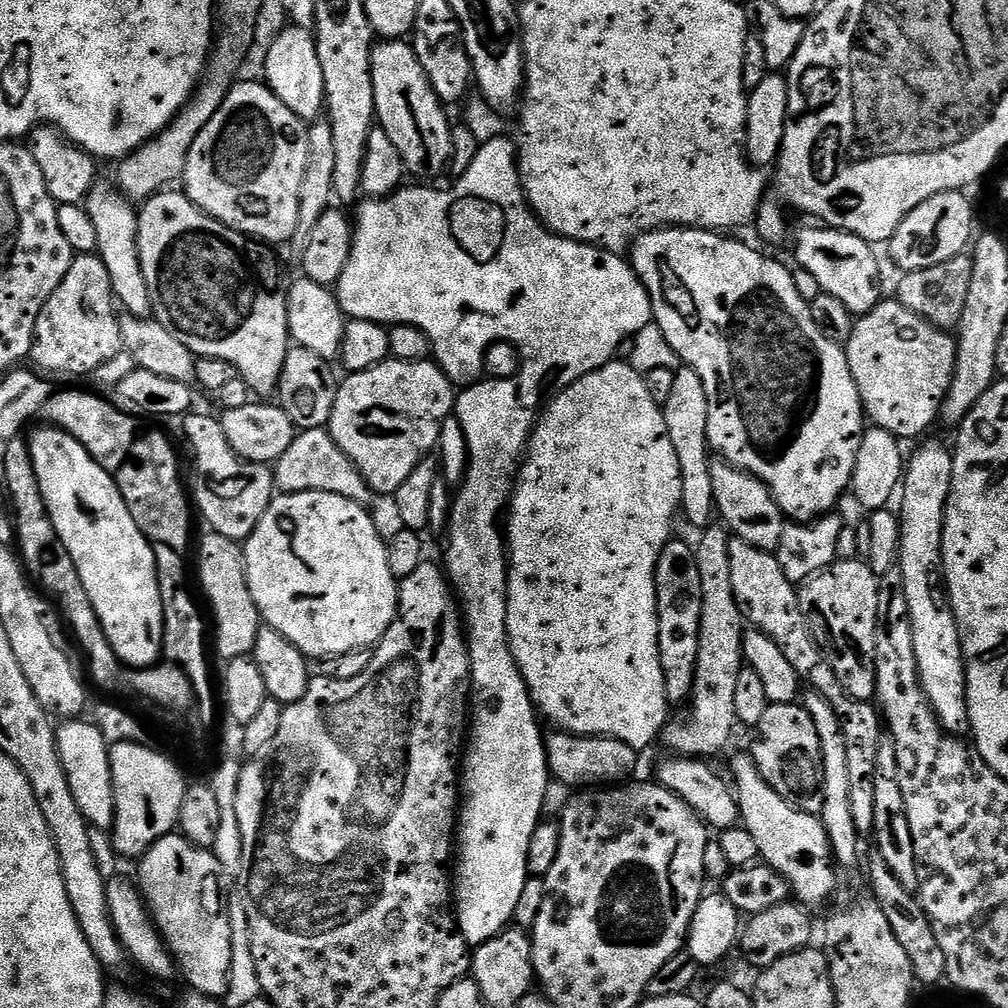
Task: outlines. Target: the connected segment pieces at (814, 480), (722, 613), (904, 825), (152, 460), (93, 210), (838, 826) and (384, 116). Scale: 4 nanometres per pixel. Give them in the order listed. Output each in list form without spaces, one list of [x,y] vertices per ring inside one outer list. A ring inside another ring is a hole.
[[[653,228],[650,232],[643,232],[641,236],[632,241],[630,249],[630,263],[636,276],[644,283],[648,297],[652,303],[652,319],[666,342],[680,357],[687,367],[694,369],[698,378],[702,380],[706,390],[706,400],[709,402],[708,420],[708,447],[713,453],[721,452],[723,463],[733,464],[744,472],[759,478],[767,488],[772,491],[780,511],[792,522],[811,522],[827,516],[844,492],[849,491],[854,462],[858,454],[858,446],[862,442],[866,431],[866,417],[864,407],[858,394],[858,386],[854,382],[854,374],[850,374],[848,359],[844,348],[839,344],[830,342],[812,317],[809,301],[798,294],[798,286],[794,286],[793,269],[779,264],[772,256],[763,256],[756,248],[743,244],[740,240],[731,240],[731,235],[721,234],[716,230],[707,228]]]
[[[723,527],[720,528],[704,528],[699,533],[700,541],[694,544],[698,570],[702,574],[702,622],[698,638],[698,666],[690,697],[692,720],[673,719],[662,729],[662,741],[669,748],[667,751],[678,756],[712,758],[708,756],[718,755],[731,742],[732,731],[738,728],[734,693],[738,674],[746,667],[746,621],[734,598],[734,586],[730,586],[730,536]]]
[[[882,742],[878,746],[878,766],[874,778],[874,841],[876,850],[882,858],[886,858],[886,866],[894,873],[894,878],[906,886],[906,890],[919,893],[920,883],[918,882],[918,858],[914,858],[914,838],[910,834],[910,822],[906,819],[906,801],[902,799],[902,786],[896,781],[898,778],[898,754],[890,742]]]
[[[160,432],[149,436],[141,435],[135,442],[136,456],[140,456],[140,521],[144,524],[142,534],[153,545],[170,546],[175,552],[183,553],[192,532],[192,516],[188,513],[190,500],[184,497],[180,485],[180,468],[176,465],[176,452],[172,444]]]
[[[100,182],[89,194],[86,207],[94,222],[94,230],[98,234],[96,252],[102,258],[102,262],[106,262],[106,270],[110,270],[110,282],[115,303],[125,313],[151,317],[153,315],[152,299],[150,290],[146,286],[146,278],[142,274],[142,262],[138,254],[138,242],[136,241],[138,212],[133,201],[112,184],[110,186]]]
[[[811,690],[805,691],[802,696],[802,706],[810,714],[814,722],[814,730],[818,730],[818,742],[822,746],[824,801],[818,815],[832,846],[835,863],[841,869],[852,868],[860,860],[859,848],[862,837],[854,824],[854,813],[850,806],[850,773],[846,763],[846,738],[842,738],[842,722],[838,722],[838,714],[834,714],[834,706],[830,706],[830,702],[822,698],[822,694]]]
[[[403,39],[377,43],[372,49],[372,77],[378,127],[402,154],[405,169],[416,176],[436,176],[443,168],[445,171],[450,164],[453,125],[448,124],[445,105],[434,94],[411,43]]]

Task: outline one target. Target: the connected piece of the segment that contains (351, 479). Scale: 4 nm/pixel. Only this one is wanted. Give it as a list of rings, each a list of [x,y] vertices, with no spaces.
[[[306,428],[297,431],[294,442],[290,442],[286,454],[282,454],[282,458],[276,460],[274,484],[284,494],[289,492],[329,492],[365,506],[371,505],[371,500],[374,500],[374,493],[368,488],[368,483],[364,481],[362,474],[354,466],[354,462],[350,462],[350,458],[346,458],[346,454],[342,454],[342,450],[336,445],[334,438],[324,428]]]

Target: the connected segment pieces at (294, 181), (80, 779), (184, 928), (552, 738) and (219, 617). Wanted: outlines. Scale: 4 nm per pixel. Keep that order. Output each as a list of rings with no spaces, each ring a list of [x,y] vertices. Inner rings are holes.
[[[264,82],[233,83],[217,113],[190,146],[183,191],[204,211],[235,232],[269,245],[291,241],[308,161],[308,129]]]
[[[72,718],[56,728],[56,745],[62,766],[66,770],[66,778],[70,782],[70,791],[74,794],[74,802],[78,802],[78,810],[82,810],[89,825],[96,830],[111,829],[116,815],[114,814],[114,786],[112,785],[112,763],[108,757],[109,745],[95,724],[84,718]]]
[[[173,834],[170,836],[163,836],[158,842],[154,842],[154,846],[150,846],[150,850],[144,856],[139,857],[138,864],[140,869],[134,875],[135,883],[138,885],[140,895],[144,897],[144,903],[148,905],[148,910],[152,918],[152,923],[155,924],[156,929],[164,937],[164,943],[168,945],[169,952],[172,953],[172,959],[178,972],[184,975],[184,980],[189,985],[187,986],[191,991],[200,992],[203,996],[210,996],[213,998],[222,998],[228,993],[228,983],[232,977],[232,927],[230,926],[230,918],[228,917],[228,906],[226,903],[226,891],[224,892],[224,872],[226,872],[226,865],[218,862],[215,851],[200,848],[190,841],[182,834]]]
[[[563,730],[553,731],[545,739],[551,777],[573,788],[597,787],[627,779],[638,764],[639,751],[616,737],[574,736]]]
[[[209,531],[207,535],[200,540],[200,584],[208,595],[208,604],[216,619],[216,652],[224,662],[251,657],[262,621],[246,582],[244,549],[241,541],[231,540],[214,531]]]

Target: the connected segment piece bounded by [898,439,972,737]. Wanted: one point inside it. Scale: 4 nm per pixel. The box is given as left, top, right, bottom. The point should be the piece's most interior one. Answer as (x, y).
(927, 482)

